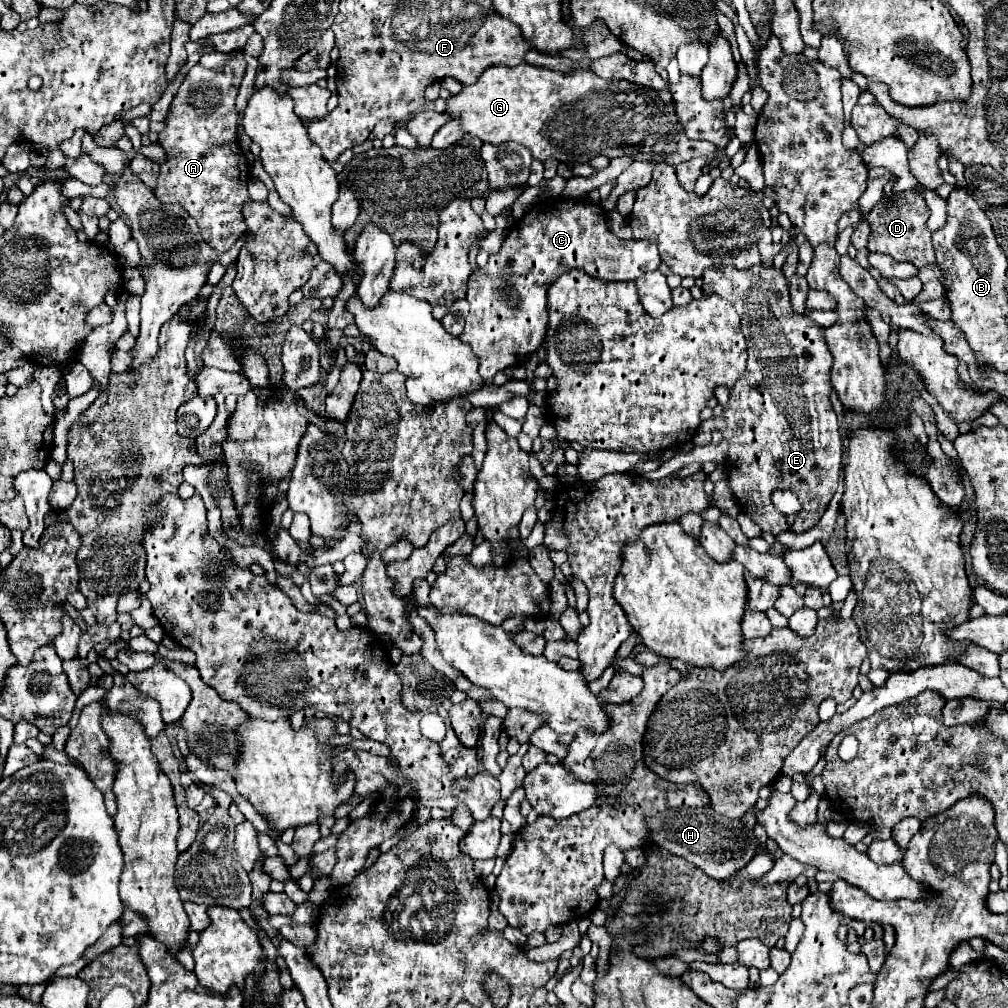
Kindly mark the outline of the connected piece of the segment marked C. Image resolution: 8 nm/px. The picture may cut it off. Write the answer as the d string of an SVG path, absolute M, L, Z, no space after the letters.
M560 198L542 201L539 206L541 211L531 211L531 215L524 215L523 219L514 222L513 229L503 241L503 249L489 257L483 269L475 269L467 283L465 299L469 301L471 309L459 339L467 343L479 357L479 375L487 385L493 383L495 373L505 371L509 365L521 363L527 359L527 355L535 353L543 345L547 333L547 289L557 281L559 275L583 267L589 275L595 275L603 281L635 281L643 273L655 271L661 263L655 243L649 243L647 239L623 241L615 237L605 223L603 209L597 205L587 204L581 199Z

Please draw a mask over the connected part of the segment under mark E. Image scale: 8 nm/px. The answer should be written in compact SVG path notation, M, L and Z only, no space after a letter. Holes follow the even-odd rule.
M755 265L749 269L725 269L725 271L705 271L703 279L705 293L717 293L719 297L733 303L737 313L741 315L741 331L747 339L747 369L731 387L731 397L727 407L723 407L723 415L715 419L715 427L729 441L727 455L727 477L729 485L739 501L739 507L763 529L773 535L781 531L805 533L817 525L821 515L825 513L835 489L841 471L841 455L843 443L837 431L837 415L831 407L829 395L831 387L831 355L825 343L823 329L805 315L797 315L791 307L789 299L789 281L785 279L781 269ZM775 489L789 489L799 495L803 503L803 511L793 525L787 525L785 515L781 515L773 503L771 493Z

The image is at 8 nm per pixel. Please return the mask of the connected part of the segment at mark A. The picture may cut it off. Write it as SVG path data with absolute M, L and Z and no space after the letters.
M241 51L231 53L231 57L215 69L205 69L197 63L183 79L157 141L165 149L167 161L161 165L155 197L161 203L181 205L197 221L203 241L219 253L227 253L245 233L241 203L249 201L249 169L237 145L235 111L235 97L245 67L247 61Z

